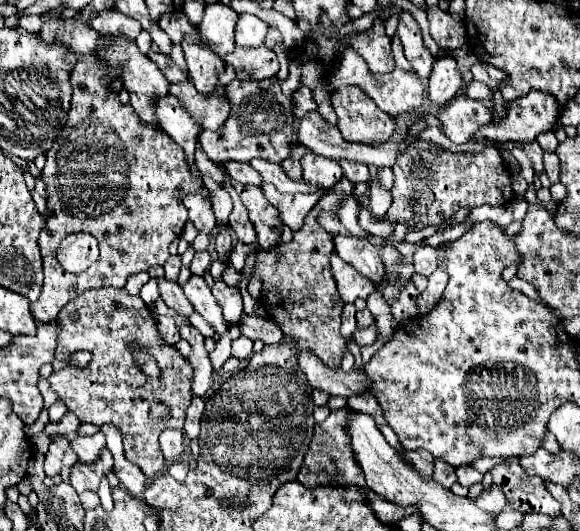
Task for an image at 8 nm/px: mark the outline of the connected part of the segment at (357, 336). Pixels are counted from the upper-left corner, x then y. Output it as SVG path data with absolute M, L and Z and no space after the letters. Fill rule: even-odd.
M374 322L372 326L368 326L368 328L362 328L362 330L356 330L356 332L354 332L354 340L356 340L360 346L372 344L372 342L376 340L376 336L378 336L378 326L376 326L376 322Z

